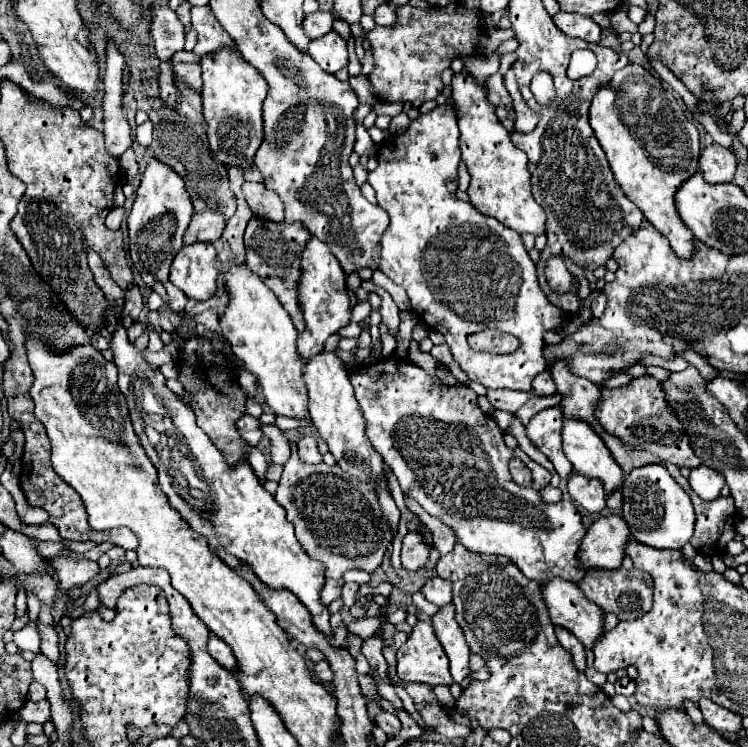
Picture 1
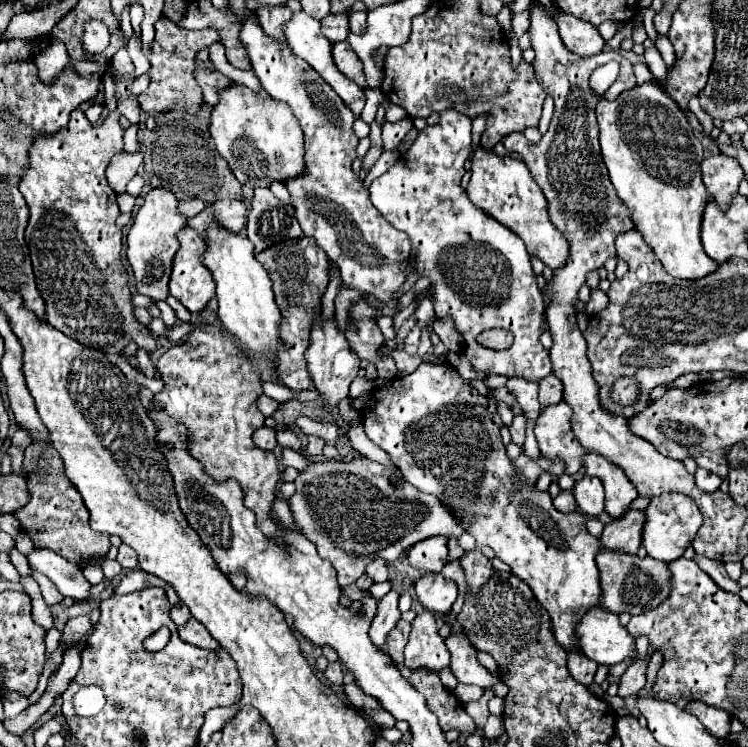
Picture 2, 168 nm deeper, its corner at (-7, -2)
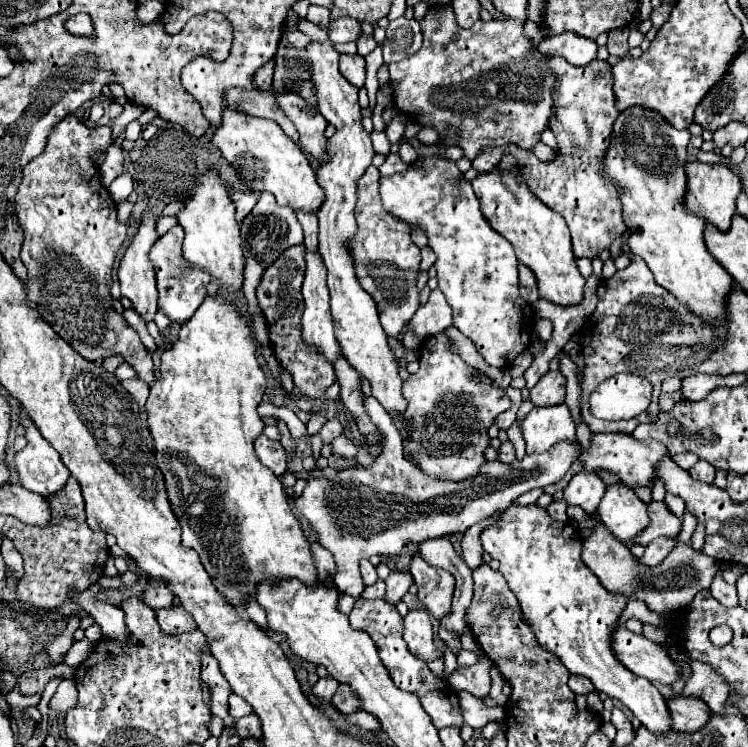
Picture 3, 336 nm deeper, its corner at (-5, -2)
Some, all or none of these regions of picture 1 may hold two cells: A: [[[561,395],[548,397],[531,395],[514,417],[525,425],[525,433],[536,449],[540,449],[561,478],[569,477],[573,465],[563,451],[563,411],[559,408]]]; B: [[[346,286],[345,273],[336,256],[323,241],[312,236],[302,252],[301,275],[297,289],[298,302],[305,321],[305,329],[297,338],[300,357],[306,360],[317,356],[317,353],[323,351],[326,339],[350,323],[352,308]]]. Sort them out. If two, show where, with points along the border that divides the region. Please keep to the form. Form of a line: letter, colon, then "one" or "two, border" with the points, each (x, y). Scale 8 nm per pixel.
A: two, border (558, 406), (547, 406), (540, 410), (525, 425)
B: one

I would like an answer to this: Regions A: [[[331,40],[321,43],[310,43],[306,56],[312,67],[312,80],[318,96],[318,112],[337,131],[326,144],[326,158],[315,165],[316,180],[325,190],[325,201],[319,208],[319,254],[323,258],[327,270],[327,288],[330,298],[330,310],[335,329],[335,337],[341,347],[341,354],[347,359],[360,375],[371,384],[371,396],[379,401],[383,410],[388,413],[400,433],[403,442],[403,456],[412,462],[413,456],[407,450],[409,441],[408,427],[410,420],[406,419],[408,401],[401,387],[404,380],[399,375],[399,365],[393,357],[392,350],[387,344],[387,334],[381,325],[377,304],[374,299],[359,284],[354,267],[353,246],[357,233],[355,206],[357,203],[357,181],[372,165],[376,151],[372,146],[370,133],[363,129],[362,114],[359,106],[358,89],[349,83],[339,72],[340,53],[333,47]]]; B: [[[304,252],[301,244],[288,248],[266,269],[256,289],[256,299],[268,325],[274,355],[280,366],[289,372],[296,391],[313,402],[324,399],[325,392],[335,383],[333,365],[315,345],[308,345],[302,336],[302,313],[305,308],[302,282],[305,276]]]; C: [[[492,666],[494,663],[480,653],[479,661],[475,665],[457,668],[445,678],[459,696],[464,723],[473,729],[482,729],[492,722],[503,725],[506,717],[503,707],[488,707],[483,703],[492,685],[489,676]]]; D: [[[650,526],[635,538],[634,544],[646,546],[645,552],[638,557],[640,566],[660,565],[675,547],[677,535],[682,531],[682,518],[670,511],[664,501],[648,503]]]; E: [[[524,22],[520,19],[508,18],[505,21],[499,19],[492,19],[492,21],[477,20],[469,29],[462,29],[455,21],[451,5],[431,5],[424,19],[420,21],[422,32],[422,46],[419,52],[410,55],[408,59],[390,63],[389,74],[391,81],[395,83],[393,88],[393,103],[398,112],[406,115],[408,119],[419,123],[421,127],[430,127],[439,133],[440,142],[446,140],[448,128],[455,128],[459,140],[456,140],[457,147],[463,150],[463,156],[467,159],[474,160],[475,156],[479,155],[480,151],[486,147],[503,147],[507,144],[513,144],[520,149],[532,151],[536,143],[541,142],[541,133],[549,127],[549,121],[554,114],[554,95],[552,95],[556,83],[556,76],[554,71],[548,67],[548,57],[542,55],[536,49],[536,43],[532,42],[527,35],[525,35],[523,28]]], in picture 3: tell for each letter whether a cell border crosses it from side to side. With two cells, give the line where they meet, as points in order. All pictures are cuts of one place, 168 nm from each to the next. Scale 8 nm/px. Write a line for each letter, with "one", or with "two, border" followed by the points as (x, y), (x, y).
A: one
B: one
C: two, border (457, 692), (461, 689), (468, 690), (482, 700)
D: two, border (675, 538), (659, 536), (646, 546)
E: one

